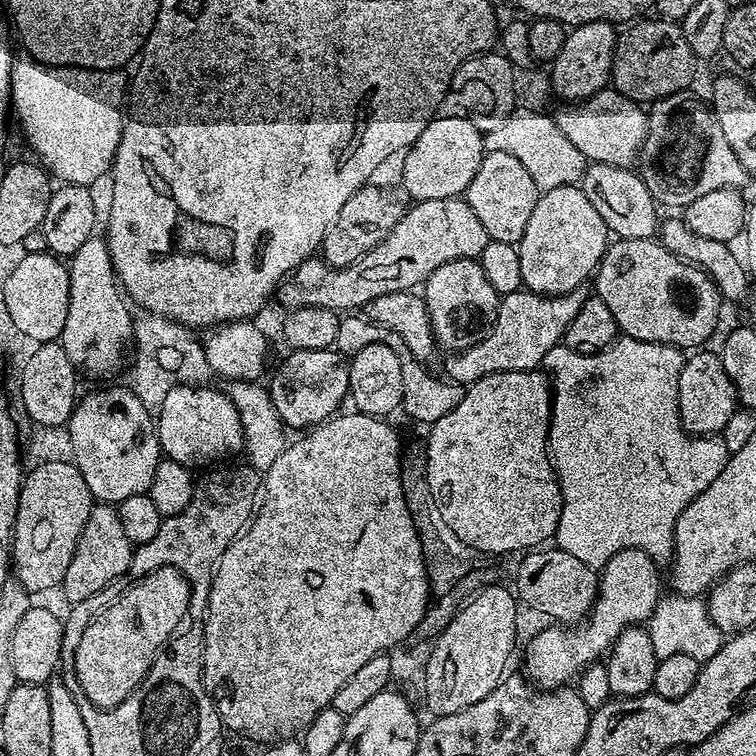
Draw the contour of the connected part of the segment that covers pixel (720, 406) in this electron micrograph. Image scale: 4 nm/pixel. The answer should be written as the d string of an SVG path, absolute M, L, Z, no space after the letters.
M696 350L680 365L678 378L678 414L680 425L693 436L712 438L723 433L730 414L738 410L736 387L730 382L719 355L714 351Z

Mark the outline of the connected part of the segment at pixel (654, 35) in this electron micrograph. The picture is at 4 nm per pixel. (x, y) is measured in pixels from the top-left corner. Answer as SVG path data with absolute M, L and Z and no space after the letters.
M637 19L631 26L625 27L628 28L625 32L617 35L610 77L611 87L641 106L683 93L698 67L696 56L690 50L690 42L686 42L684 29L677 21L648 19Z

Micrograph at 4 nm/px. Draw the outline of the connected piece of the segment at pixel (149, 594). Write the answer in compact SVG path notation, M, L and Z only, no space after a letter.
M161 564L153 569L153 572L146 573L141 580L134 581L113 604L108 604L105 608L103 605L93 616L90 626L86 626L82 642L78 642L78 650L74 654L75 683L78 691L86 694L95 708L117 708L131 692L136 691L137 686L146 678L150 666L156 661L156 655L163 652L165 644L177 635L178 629L185 623L188 603L192 597L188 580L170 564Z

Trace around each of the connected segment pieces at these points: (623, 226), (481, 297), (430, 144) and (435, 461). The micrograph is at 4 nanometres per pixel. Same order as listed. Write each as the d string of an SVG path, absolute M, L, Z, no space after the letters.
M589 163L578 186L593 204L594 210L598 210L613 237L621 240L651 240L657 235L658 205L650 190L646 190L646 182L642 182L639 171L613 164Z
M476 260L446 262L434 270L422 285L424 305L430 318L432 333L436 335L441 349L463 350L469 348L474 338L479 337L491 325L496 315L498 293L490 286L490 278Z
M437 115L403 155L403 191L408 192L413 201L463 195L478 172L484 153L483 133L470 120L459 115L450 118Z
M543 371L499 372L490 374L486 378L478 378L478 382L467 385L462 402L458 402L458 406L454 406L454 410L450 410L450 414L446 414L446 418L438 418L427 429L428 444L426 443L424 466L426 492L434 505L434 512L439 523L443 527L445 524L466 547L477 548L480 552L493 552L496 556L502 555L503 552L523 554L547 545L555 537L558 518L562 514L562 494L560 493L560 484L556 480L556 469L552 467L552 457L548 455L548 423L551 417L552 389L549 377Z

